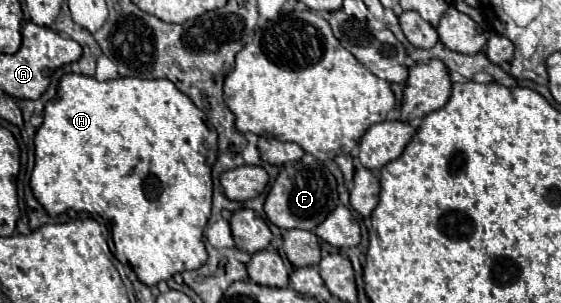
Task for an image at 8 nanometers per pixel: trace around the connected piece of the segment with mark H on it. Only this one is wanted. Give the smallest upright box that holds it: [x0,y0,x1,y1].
[31,75,217,285]

